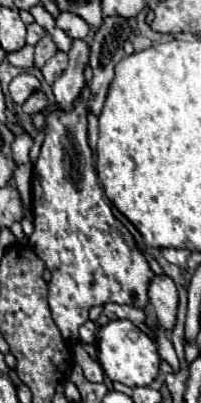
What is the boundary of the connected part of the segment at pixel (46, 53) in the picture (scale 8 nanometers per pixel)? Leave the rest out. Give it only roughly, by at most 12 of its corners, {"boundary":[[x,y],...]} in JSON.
{"boundary":[[50,33],[36,45],[34,67],[42,69],[44,63],[58,51]]}

